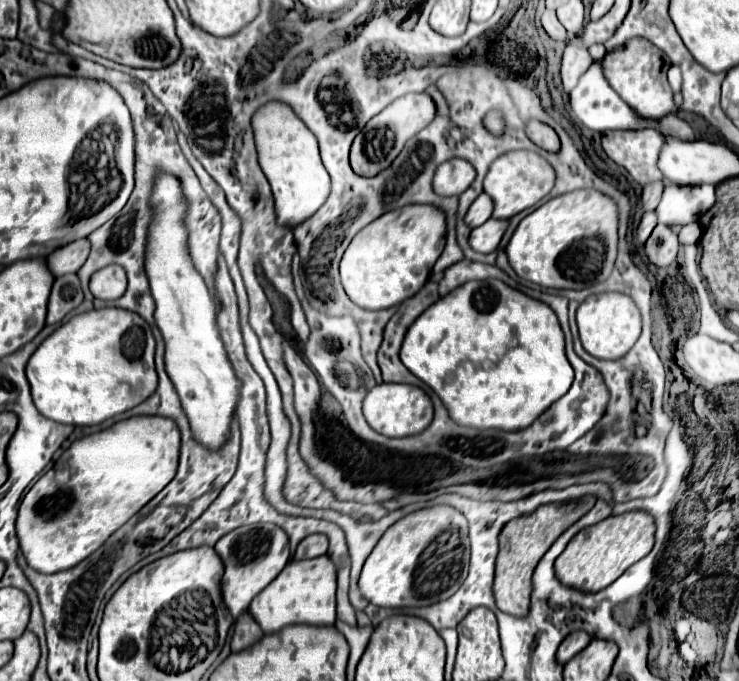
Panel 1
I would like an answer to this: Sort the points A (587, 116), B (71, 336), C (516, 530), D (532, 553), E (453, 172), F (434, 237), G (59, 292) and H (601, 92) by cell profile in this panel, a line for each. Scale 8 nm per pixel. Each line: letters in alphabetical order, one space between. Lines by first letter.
A H
B
C D
E
F
G

